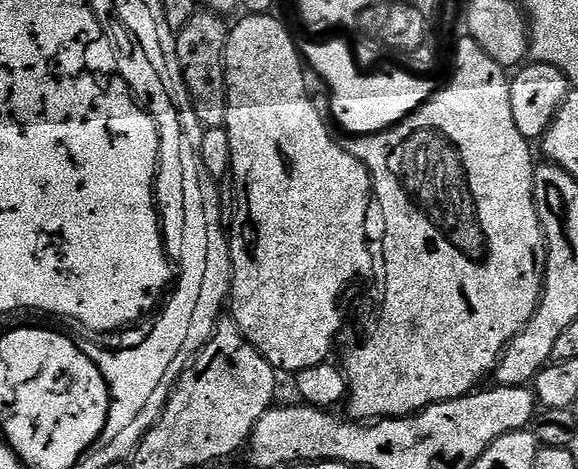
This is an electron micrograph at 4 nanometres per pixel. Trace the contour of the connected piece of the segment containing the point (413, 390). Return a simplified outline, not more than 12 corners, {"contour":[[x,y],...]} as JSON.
{"contour":[[474,39],[349,151],[389,215],[357,421],[480,388],[545,231],[511,79]]}

